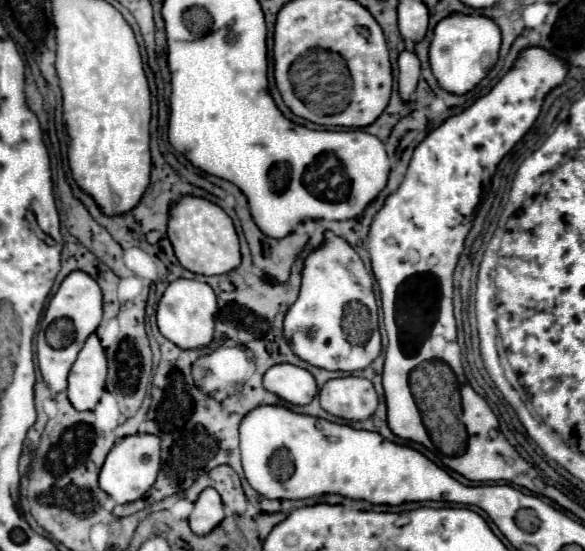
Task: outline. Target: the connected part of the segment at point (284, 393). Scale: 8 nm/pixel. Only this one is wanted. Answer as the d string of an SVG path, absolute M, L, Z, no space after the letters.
M288 363L268 369L264 373L264 387L290 405L308 405L318 393L312 373Z

